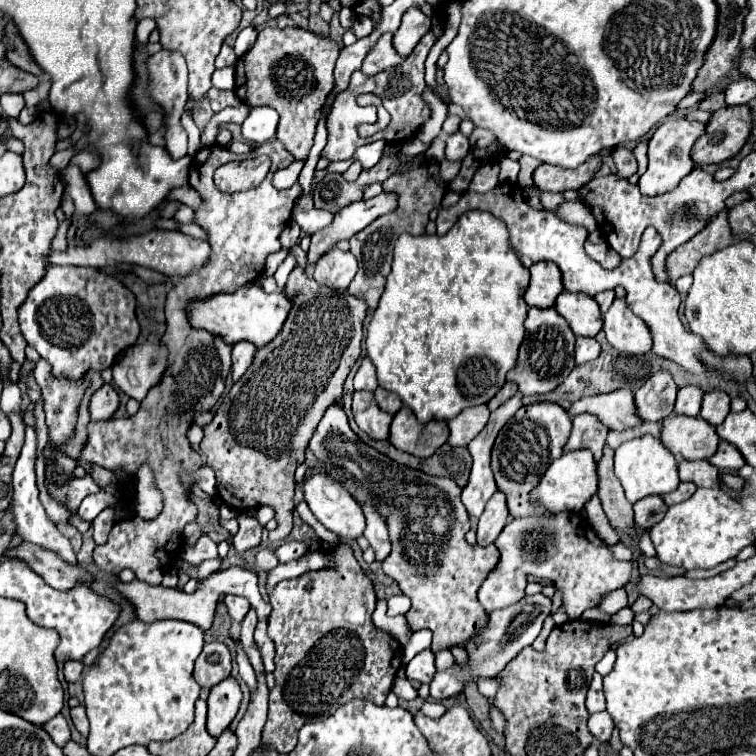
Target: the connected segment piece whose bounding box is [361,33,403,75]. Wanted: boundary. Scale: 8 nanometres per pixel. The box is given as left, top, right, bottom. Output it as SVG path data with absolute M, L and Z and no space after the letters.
M385 33L377 41L377 45L369 51L369 55L363 59L361 71L365 75L375 75L375 73L379 73L383 69L397 67L401 61L403 61L403 57L397 55L397 51L393 47L393 35L391 33Z

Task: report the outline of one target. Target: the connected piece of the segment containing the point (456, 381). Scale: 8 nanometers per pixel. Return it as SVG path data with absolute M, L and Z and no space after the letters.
M467 211L465 215L459 217L459 221L453 225L453 229L439 237L439 235L421 235L421 237L415 237L415 235L409 235L409 233L403 233L397 243L395 243L395 251L393 251L393 267L391 267L391 273L387 277L387 285L385 285L385 291L381 295L381 301L379 301L379 307L375 309L373 313L373 319L367 327L367 355L369 359L373 361L373 365L377 367L377 379L379 379L379 385L387 391L393 391L401 397L403 405L413 409L415 417L419 423L429 423L433 419L453 419L457 417L463 409L467 407L473 407L473 405L481 405L481 403L487 403L505 383L505 375L507 371L515 365L517 361L517 353L519 353L519 347L523 343L523 337L525 337L525 319L527 319L527 303L523 301L523 293L529 285L529 269L525 269L521 265L521 261L517 259L513 247L509 245L509 233L507 233L507 227L501 219L497 219L495 215L491 213L483 213L483 211Z

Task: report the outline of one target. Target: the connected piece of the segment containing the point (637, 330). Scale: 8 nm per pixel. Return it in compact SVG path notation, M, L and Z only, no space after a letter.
M615 299L609 311L603 315L603 331L607 341L617 351L627 355L641 355L653 347L649 327L645 327L645 323L631 313L631 309L625 305L625 299Z

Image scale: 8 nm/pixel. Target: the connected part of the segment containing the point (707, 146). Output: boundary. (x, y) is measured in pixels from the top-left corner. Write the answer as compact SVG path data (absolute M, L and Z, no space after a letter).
M749 105L723 107L713 113L707 131L693 147L693 161L697 165L721 163L735 157L745 145L753 129L753 115Z

